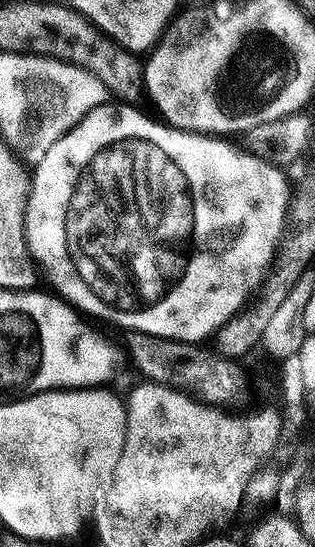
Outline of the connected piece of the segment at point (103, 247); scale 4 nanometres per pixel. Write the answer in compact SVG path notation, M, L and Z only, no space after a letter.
M106 102L100 108L91 109L70 132L55 142L55 146L51 146L51 150L47 150L47 154L43 154L43 162L32 169L29 201L25 207L25 241L29 253L43 280L50 284L48 287L86 317L98 316L109 324L142 332L142 337L156 338L161 342L178 340L181 344L197 344L200 340L208 341L246 307L245 299L249 292L256 293L261 288L287 228L291 184L286 179L286 173L276 168L276 163L253 156L245 148L229 144L233 142L228 139L182 132L161 122L152 124L133 108L112 108L111 105Z

